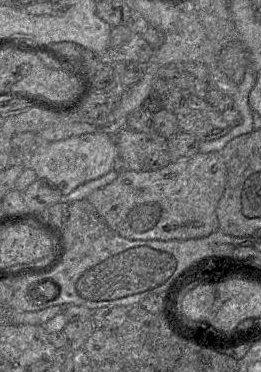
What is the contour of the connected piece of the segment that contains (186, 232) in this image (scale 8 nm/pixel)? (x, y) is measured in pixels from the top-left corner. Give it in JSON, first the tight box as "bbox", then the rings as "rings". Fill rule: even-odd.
{"bbox":[86,151,227,240],"rings":[[[220,151],[195,155],[152,171],[118,174],[110,184],[86,199],[113,231],[129,240],[187,240],[218,230],[216,207],[227,181],[227,168]]]}

